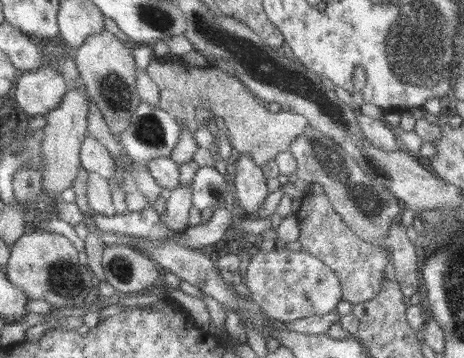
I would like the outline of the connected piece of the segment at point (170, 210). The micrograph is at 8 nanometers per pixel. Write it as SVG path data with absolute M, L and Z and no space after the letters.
M191 184L175 188L166 202L166 214L161 216L161 221L170 232L177 234L183 232L189 221L189 212L193 207Z

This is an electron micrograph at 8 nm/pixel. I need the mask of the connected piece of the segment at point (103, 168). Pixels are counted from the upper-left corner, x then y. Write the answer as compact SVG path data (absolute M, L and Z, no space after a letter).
M89 133L85 134L79 157L82 167L89 172L97 172L108 182L111 182L111 178L115 174L113 158L109 155L106 147Z

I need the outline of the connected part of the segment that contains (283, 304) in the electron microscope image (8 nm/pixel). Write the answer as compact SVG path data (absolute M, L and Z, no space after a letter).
M255 244L252 247L252 257L246 270L243 286L252 293L253 301L272 319L284 323L312 315L323 315L332 312L343 300L342 285L333 270L319 258L306 251L293 251L285 247L277 247L274 251L263 252Z

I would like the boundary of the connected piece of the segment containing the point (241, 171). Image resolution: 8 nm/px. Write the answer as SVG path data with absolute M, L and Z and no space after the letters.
M240 153L236 161L235 179L231 181L236 186L235 200L242 205L244 218L259 218L262 203L267 197L268 187L266 177L250 155Z

